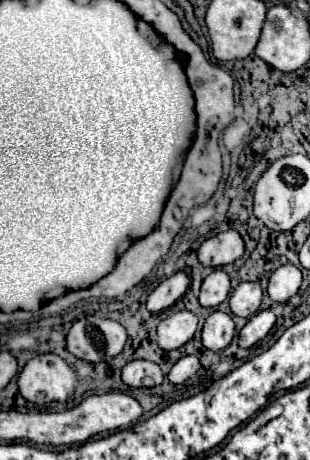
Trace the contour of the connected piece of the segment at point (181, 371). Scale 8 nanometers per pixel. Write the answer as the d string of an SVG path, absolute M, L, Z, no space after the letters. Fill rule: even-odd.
M184 355L178 359L178 363L170 369L168 379L170 383L184 383L186 379L190 379L196 371L200 369L200 361L196 355Z

